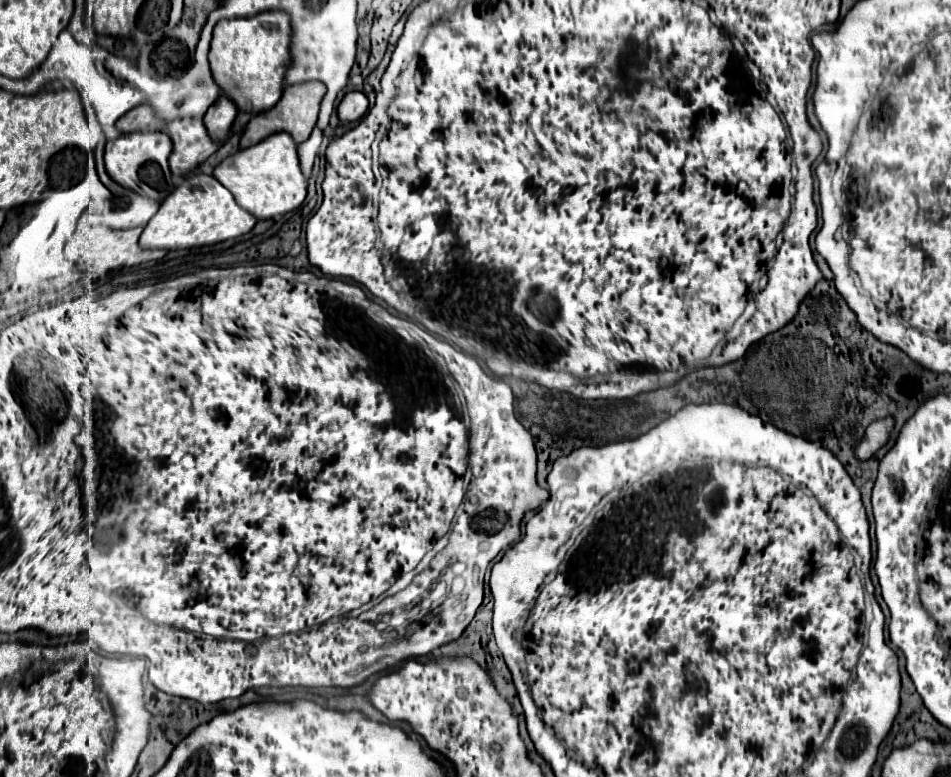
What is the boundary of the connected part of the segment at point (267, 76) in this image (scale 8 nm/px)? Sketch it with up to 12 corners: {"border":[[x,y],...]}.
{"border":[[284,11],[224,19],[208,53],[238,111],[282,95],[290,63]]}

